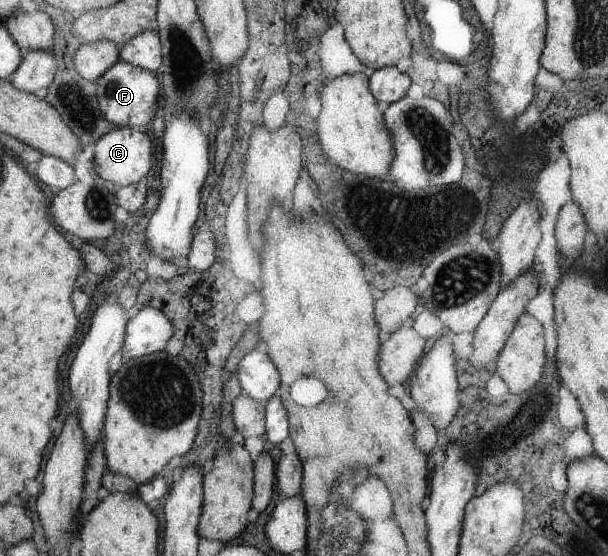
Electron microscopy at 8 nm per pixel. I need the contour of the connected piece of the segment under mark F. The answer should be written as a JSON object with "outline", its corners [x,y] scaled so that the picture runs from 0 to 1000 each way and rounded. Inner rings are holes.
{"outline":[[[197,108],[183,119],[168,138],[160,140],[158,151],[161,176],[164,176],[164,198],[178,219],[192,228],[215,227],[220,232],[224,227],[240,227],[253,212],[263,158],[250,129]]]}

